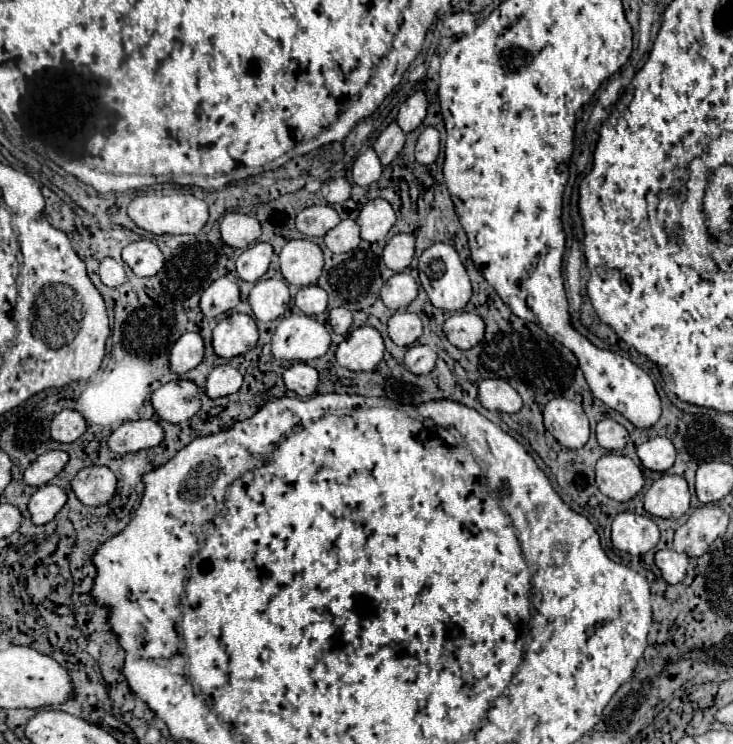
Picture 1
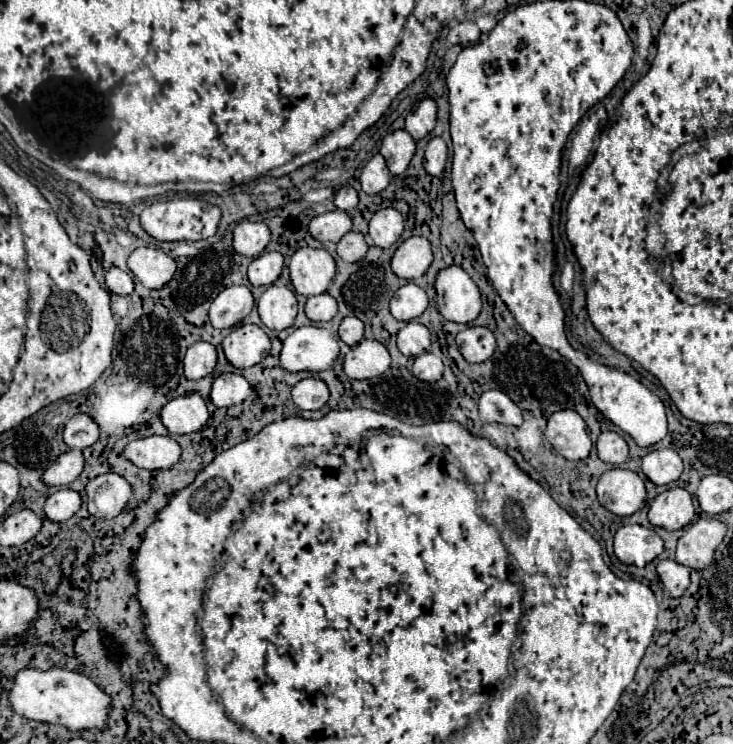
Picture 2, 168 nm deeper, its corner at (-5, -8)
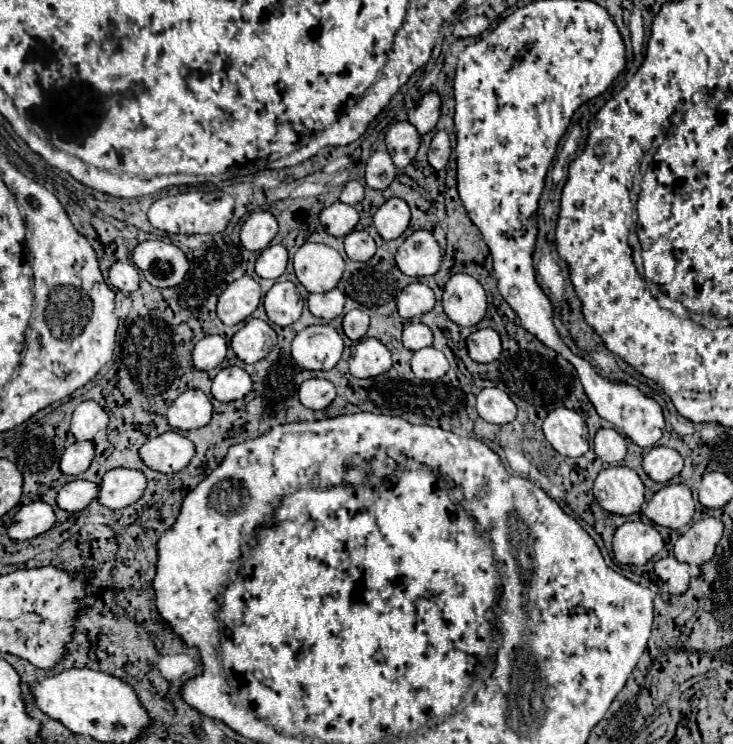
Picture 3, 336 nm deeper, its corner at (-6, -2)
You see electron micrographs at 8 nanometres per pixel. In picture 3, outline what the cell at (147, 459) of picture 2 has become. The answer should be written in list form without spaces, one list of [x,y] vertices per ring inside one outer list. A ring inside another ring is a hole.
[[[166,431],[140,447],[140,457],[150,469],[170,475],[188,467],[194,453],[196,449],[192,441],[176,431]]]

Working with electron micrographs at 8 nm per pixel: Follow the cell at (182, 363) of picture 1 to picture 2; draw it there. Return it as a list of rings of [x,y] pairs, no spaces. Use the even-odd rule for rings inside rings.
[[[197,341],[187,349],[183,359],[183,373],[187,379],[201,379],[213,371],[217,363],[217,351],[211,343]]]

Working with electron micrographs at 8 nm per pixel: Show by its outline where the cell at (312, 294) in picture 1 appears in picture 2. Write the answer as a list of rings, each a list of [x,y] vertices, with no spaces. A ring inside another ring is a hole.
[[[321,293],[321,295],[315,295],[315,297],[309,297],[307,299],[307,305],[305,305],[305,315],[319,323],[319,321],[331,321],[337,313],[337,301],[329,295],[329,293]]]

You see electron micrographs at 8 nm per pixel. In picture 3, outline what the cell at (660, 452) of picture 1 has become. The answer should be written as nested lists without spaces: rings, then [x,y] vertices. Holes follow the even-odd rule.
[[[652,447],[646,453],[642,467],[650,479],[654,479],[658,483],[666,483],[682,471],[684,461],[682,461],[680,453],[670,447]]]

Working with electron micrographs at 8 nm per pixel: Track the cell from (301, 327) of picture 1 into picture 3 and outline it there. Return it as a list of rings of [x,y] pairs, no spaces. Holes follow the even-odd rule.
[[[310,325],[292,341],[292,357],[302,369],[328,371],[344,351],[344,341],[330,325]]]

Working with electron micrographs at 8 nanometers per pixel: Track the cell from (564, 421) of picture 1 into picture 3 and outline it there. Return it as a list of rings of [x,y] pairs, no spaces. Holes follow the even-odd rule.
[[[558,407],[544,419],[544,435],[548,443],[564,457],[580,457],[588,451],[588,439],[584,439],[584,419],[566,407]]]

